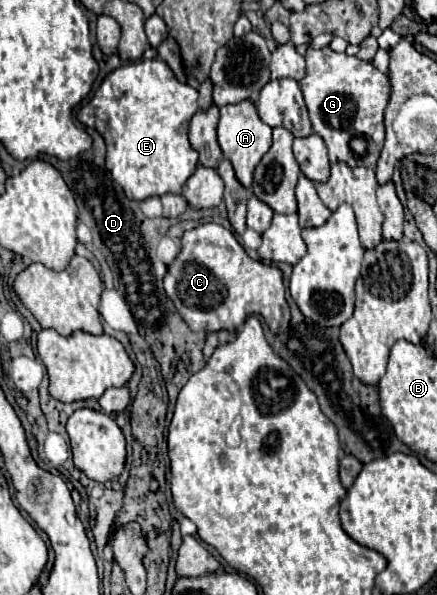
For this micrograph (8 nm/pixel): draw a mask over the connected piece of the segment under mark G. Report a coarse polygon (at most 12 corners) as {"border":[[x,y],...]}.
{"border":[[309,45],[299,85],[329,159],[375,167],[389,77]]}

